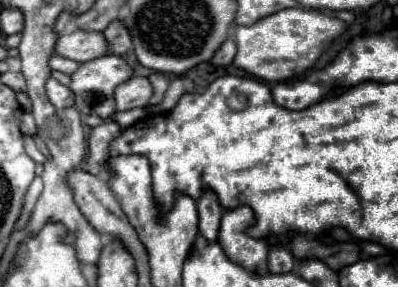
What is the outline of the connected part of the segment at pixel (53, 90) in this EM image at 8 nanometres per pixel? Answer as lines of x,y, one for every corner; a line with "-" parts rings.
49,79
47,81
47,97
49,101
57,107
57,109
65,109
65,107
73,107
75,105
75,97
73,97
73,91
65,85
61,85
59,81
55,79

